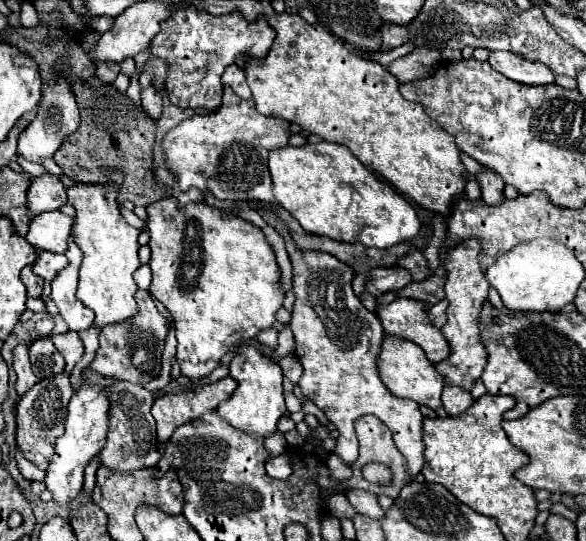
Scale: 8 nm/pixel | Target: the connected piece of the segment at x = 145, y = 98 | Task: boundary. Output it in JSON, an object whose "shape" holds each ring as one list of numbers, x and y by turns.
{"shape":[[155,87,141,89,141,105,157,123,157,119,161,117,161,111,163,111,163,101,161,101,161,95,155,91]]}

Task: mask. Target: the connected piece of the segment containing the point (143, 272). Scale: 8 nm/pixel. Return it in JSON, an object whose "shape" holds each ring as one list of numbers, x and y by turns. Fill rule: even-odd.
{"shape":[[141,265,135,271,133,277,135,277,135,283,137,283,139,289,149,289,149,285,151,285,151,269,149,269,149,265]]}

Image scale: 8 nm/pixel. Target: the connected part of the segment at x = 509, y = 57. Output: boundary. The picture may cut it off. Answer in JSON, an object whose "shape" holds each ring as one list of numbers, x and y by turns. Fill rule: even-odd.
{"shape":[[491,51,487,61,495,71,523,85,549,85,555,81,555,75,543,63,523,59,515,53]]}

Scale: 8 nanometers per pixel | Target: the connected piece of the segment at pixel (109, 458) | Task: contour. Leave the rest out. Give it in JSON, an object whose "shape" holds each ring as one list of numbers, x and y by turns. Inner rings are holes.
{"shape":[[117,381,111,391,111,409,109,409,109,433,107,433,107,445,99,453,101,465,115,469,115,471,137,471,143,467,155,467,161,459,159,443,155,437,155,419,151,415,153,397,147,389,135,383]]}

